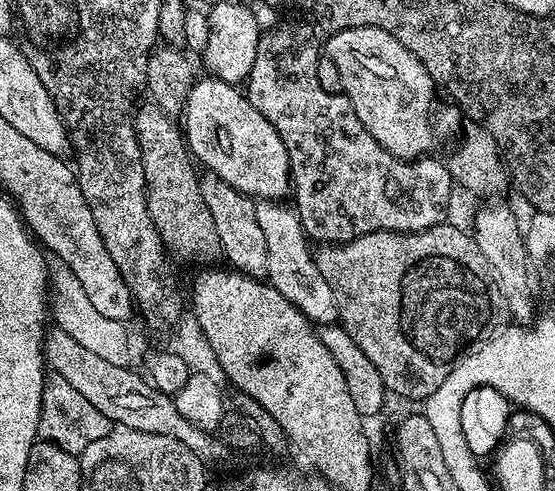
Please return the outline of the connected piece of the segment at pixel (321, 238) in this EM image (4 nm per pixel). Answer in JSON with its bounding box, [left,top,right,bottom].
[244,22,452,244]

